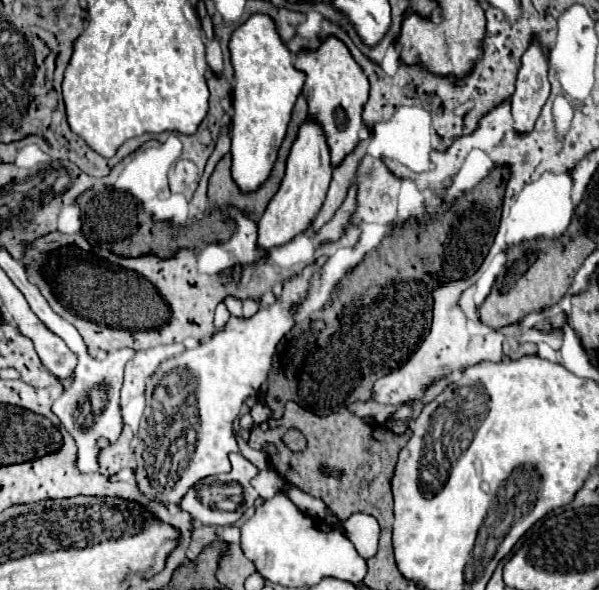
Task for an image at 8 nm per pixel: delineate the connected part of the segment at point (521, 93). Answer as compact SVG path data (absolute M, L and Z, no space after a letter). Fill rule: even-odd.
M533 37L521 57L515 93L511 99L515 131L525 133L533 129L533 123L539 117L541 107L549 97L547 69L549 69L549 59L541 47L541 41Z

